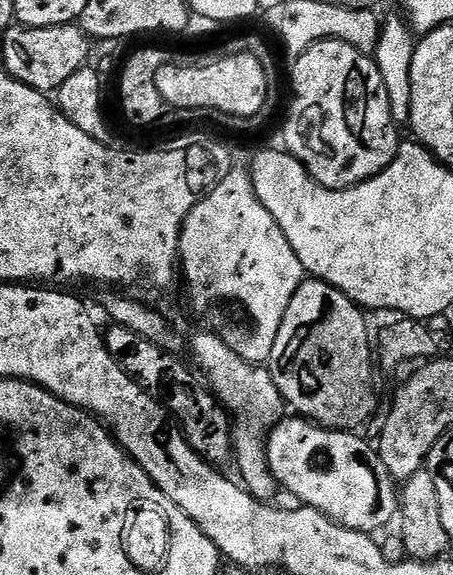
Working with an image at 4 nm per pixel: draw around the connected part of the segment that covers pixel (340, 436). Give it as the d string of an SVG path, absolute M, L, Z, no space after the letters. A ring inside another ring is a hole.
M286 415L270 430L266 438L266 451L271 473L283 490L295 497L295 502L305 508L320 511L329 521L343 525L345 529L355 529L361 533L373 534L374 529L382 529L390 520L395 520L399 512L399 490L390 472L380 459L377 448L370 445L358 433L345 429L326 428L299 415Z

